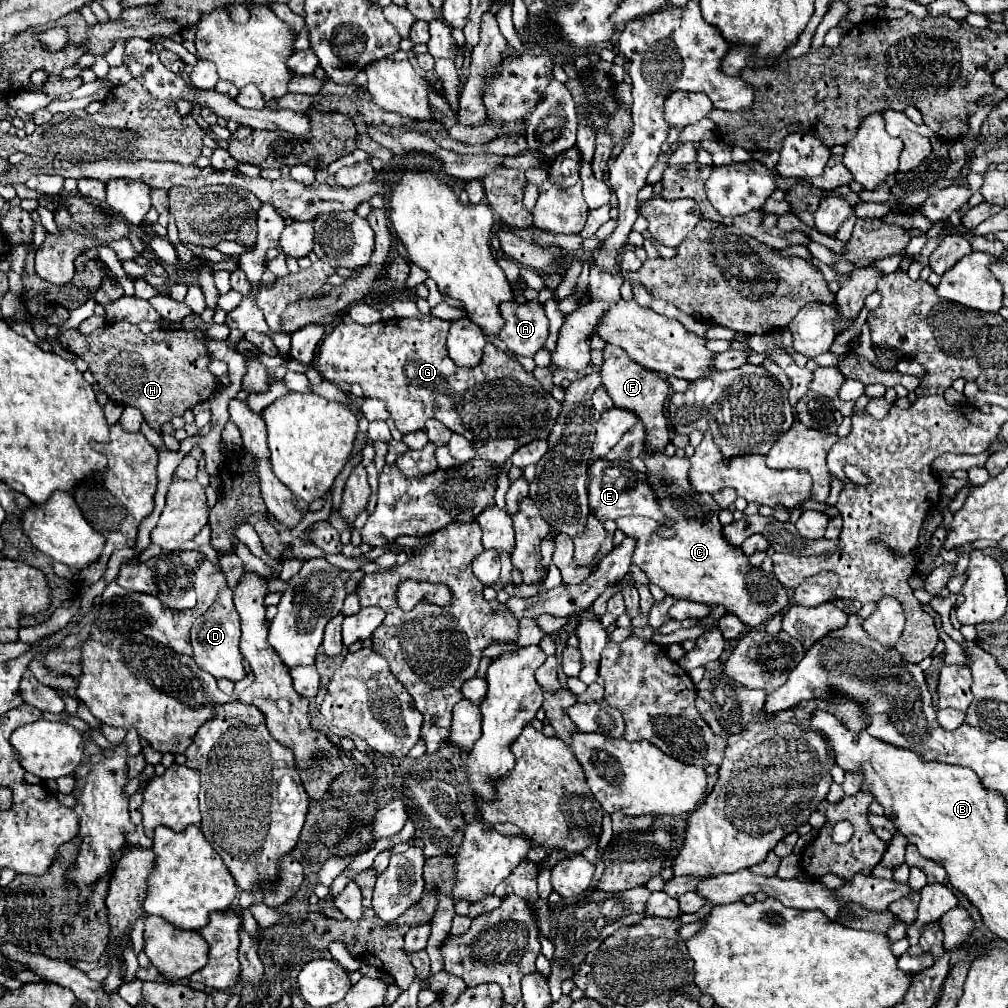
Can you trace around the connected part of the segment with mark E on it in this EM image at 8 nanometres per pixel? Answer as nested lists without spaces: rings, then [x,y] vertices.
[[[591,458],[589,462],[589,510],[599,522],[617,520],[621,516],[647,516],[657,522],[671,522],[659,514],[659,502],[655,502],[655,494],[647,488],[647,478],[643,472],[617,464],[607,458]]]

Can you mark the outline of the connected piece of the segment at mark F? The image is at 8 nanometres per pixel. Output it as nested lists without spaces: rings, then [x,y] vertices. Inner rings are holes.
[[[607,344],[603,348],[603,364],[601,364],[601,378],[603,386],[611,394],[613,402],[617,408],[627,408],[637,412],[641,422],[647,428],[647,448],[649,450],[663,450],[669,442],[669,430],[667,430],[667,420],[665,420],[665,400],[669,396],[669,382],[663,380],[659,374],[631,362],[619,346]]]

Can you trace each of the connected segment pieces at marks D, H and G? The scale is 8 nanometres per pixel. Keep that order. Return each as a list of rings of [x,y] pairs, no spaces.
[[[227,588],[227,590],[219,592],[219,598],[215,598],[213,606],[201,618],[197,618],[197,622],[191,630],[191,644],[195,650],[197,666],[215,678],[229,678],[233,682],[245,678],[243,656],[239,652],[239,634],[241,634],[239,614],[235,614],[233,594]]]
[[[115,322],[87,336],[77,328],[69,328],[59,332],[55,342],[89,364],[99,390],[105,392],[109,400],[135,406],[157,432],[173,414],[183,414],[185,408],[207,400],[217,386],[215,376],[207,370],[209,352],[205,340],[185,330],[155,328],[151,334],[141,334],[137,326],[129,322]]]
[[[421,314],[423,318],[391,318],[377,324],[357,324],[345,316],[331,334],[327,334],[319,346],[317,370],[325,380],[339,384],[359,384],[365,398],[383,400],[397,430],[403,434],[423,430],[423,424],[429,418],[437,418],[447,428],[459,428],[459,432],[475,444],[477,456],[485,462],[491,462],[497,470],[509,460],[509,456],[519,448],[531,442],[531,438],[543,438],[545,424],[551,422],[551,414],[559,410],[559,402],[541,388],[531,372],[527,372],[515,358],[509,358],[503,350],[493,344],[485,344],[483,360],[473,368],[457,366],[445,348],[445,338],[449,322]]]

